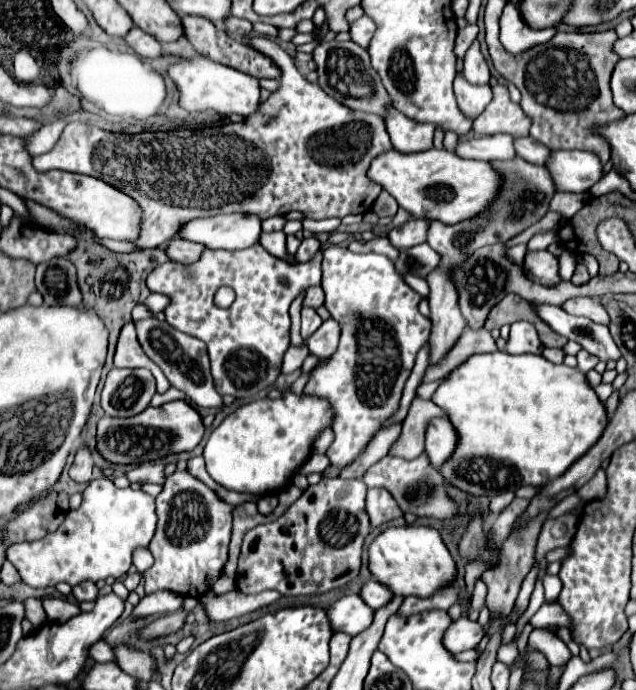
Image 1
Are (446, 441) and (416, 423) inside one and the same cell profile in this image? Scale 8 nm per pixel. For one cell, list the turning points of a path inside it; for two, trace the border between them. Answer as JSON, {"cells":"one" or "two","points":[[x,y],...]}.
{"cells":"two","points":[[424,453],[425,431],[428,422],[430,420],[433,420],[435,417],[445,417]]}

